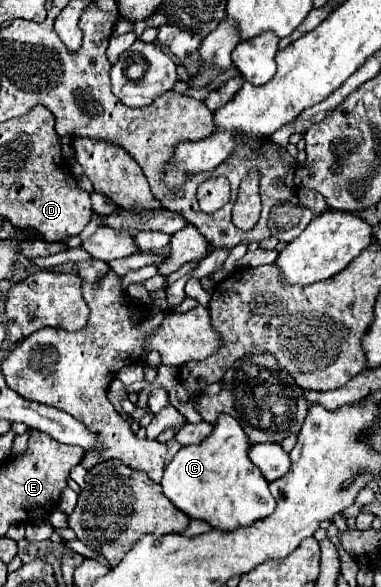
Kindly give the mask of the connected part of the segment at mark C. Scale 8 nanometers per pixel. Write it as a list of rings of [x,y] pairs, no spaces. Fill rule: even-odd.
[[[220,414],[212,426],[212,434],[206,436],[202,444],[182,446],[164,468],[160,482],[164,496],[186,516],[202,518],[220,530],[234,530],[234,526],[248,526],[270,516],[276,508],[276,500],[268,490],[266,478],[262,478],[258,466],[250,462],[246,446],[242,444],[252,444],[242,426],[228,414]]]

